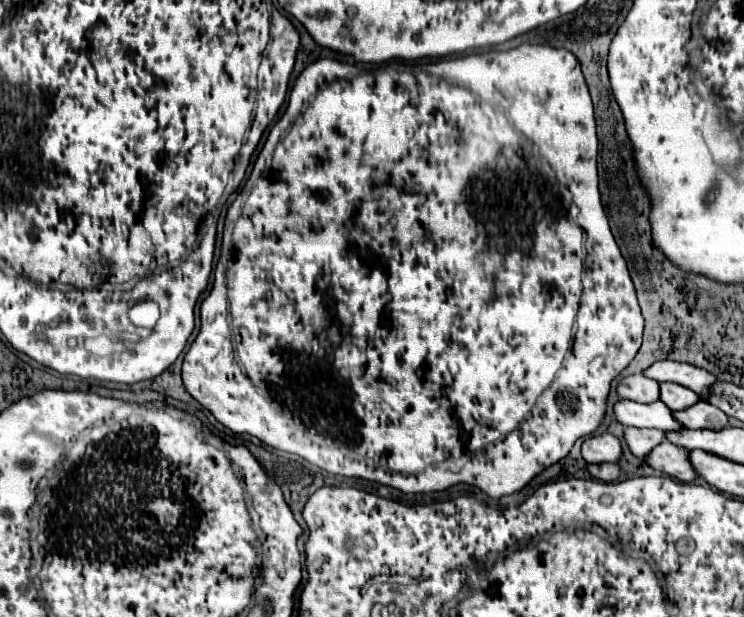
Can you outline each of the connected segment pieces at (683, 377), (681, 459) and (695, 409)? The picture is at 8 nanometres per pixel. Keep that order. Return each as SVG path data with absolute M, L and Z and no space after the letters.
M661 360L651 364L643 370L643 374L657 382L675 382L681 384L693 392L707 394L709 386L715 382L715 376L709 374L703 368L695 368L687 362L673 362L673 360Z
M667 440L663 444L655 446L649 452L645 462L651 468L655 468L655 470L659 470L659 472L663 472L663 474L667 474L667 476L671 476L675 480L681 480L681 482L691 482L691 480L697 478L695 470L689 464L687 450L675 446L671 442L667 442Z
M697 402L695 406L689 406L687 410L679 410L673 414L675 414L675 420L679 424L683 424L685 428L721 430L727 426L727 416L719 408L715 408L707 402Z

